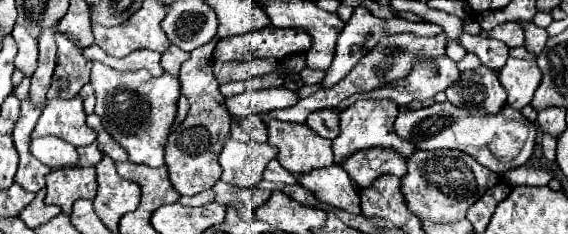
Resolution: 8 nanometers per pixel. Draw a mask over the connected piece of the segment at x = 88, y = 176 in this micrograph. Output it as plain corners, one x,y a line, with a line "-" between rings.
72,168
52,170
46,176
46,198
44,202
60,206
64,214
72,212
72,204
78,198
94,198
98,190
96,168

